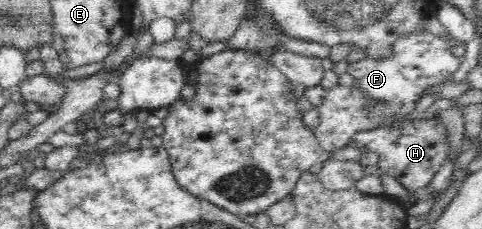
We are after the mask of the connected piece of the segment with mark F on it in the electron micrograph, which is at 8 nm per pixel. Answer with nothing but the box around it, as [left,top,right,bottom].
[298,31,466,155]

